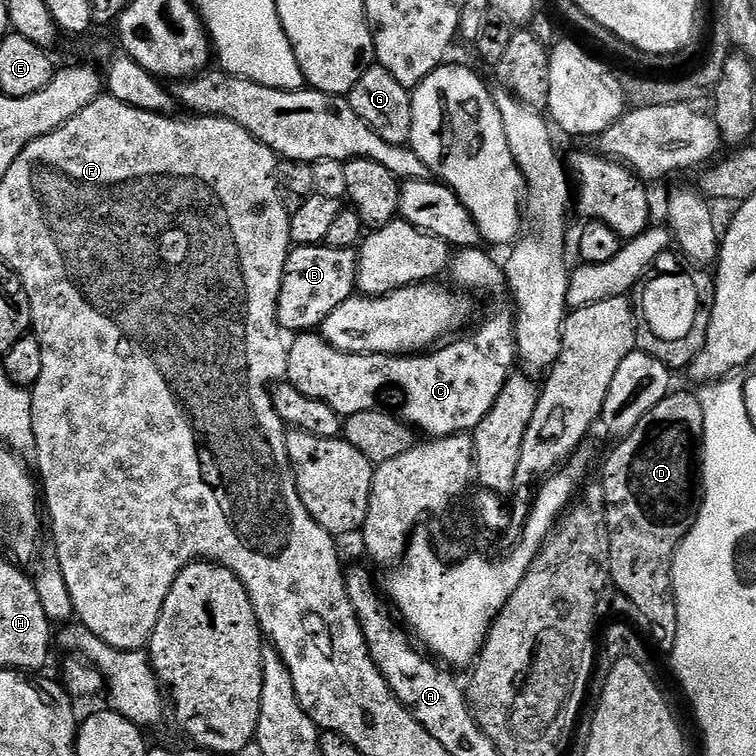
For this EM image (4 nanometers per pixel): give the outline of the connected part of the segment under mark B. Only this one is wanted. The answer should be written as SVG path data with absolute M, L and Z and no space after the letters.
M318 244L293 247L286 258L282 290L278 294L278 322L288 334L308 334L319 329L331 312L338 310L357 291L356 248L330 248Z

